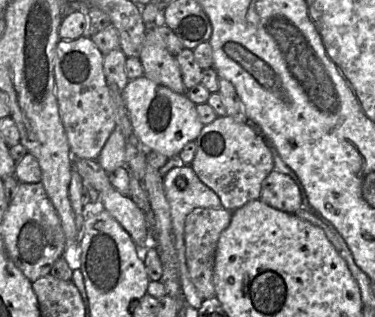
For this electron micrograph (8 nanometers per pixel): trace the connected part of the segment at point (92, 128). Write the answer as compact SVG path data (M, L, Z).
M90 39L59 40L54 61L56 99L72 157L97 159L112 131L116 114L103 72L103 55Z

